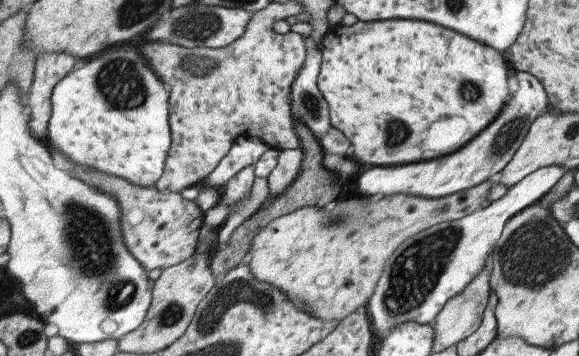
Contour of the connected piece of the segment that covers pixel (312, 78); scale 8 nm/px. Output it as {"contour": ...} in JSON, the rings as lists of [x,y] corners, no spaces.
{"contour":[[[320,47],[306,52],[306,58],[290,89],[293,117],[301,120],[319,139],[331,129],[327,101],[318,88],[318,75],[322,64]]]}

